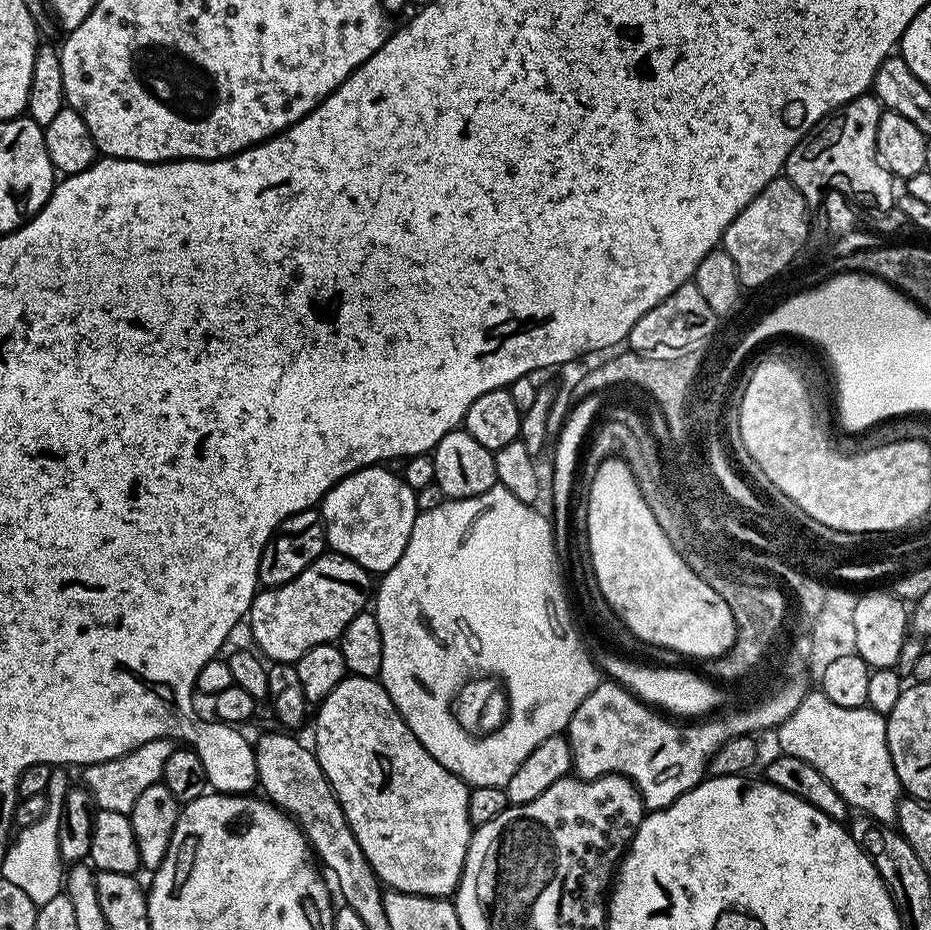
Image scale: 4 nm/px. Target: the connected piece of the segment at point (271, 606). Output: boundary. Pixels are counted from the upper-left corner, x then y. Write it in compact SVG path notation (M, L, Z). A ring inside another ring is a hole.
M325 554L306 566L290 583L257 591L246 617L246 624L252 627L255 647L269 661L292 664L314 646L339 641L350 618L365 611L364 603L367 600L369 603L368 579L369 573L349 557Z

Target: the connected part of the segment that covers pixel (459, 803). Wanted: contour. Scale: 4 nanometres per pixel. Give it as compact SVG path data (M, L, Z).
M345 676L315 709L316 744L314 751L342 810L350 830L369 860L380 883L398 892L415 896L448 898L460 885L466 850L474 826L468 817L469 785L442 766L418 742L394 706L379 679Z

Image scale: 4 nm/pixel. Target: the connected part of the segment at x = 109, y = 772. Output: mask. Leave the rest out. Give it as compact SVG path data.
M166 738L152 739L126 755L106 762L87 765L84 769L83 785L91 793L93 803L99 809L131 815L134 803L143 790L159 783L164 776L166 761L178 747L177 741Z

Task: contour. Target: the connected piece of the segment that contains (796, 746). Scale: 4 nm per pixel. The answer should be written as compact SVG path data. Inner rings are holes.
M813 690L802 698L798 710L775 729L774 736L783 755L810 762L810 766L842 794L849 809L891 825L896 819L902 789L887 745L885 717L885 713L867 706L838 706L830 702L824 692Z

